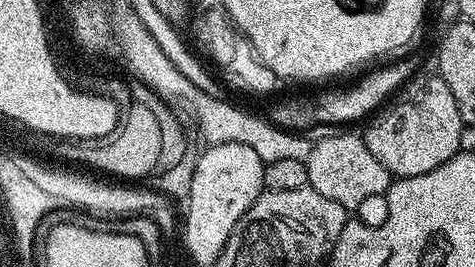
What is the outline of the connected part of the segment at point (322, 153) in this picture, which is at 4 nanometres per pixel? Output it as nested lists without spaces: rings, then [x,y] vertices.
[[[332,133],[313,144],[308,156],[308,183],[318,195],[334,199],[343,209],[355,211],[363,201],[371,197],[383,198],[394,178],[382,163],[370,153],[363,136],[357,133]]]

